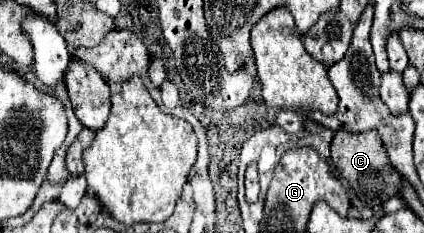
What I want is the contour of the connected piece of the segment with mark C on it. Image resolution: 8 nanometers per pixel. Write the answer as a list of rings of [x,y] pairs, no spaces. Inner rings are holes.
[[[343,130],[335,132],[331,142],[331,162],[337,168],[339,176],[345,178],[349,186],[361,194],[361,200],[365,206],[371,206],[373,210],[377,210],[385,200],[399,196],[399,186],[403,184],[403,178],[389,164],[381,138],[375,130],[361,132],[361,134],[347,134]]]

